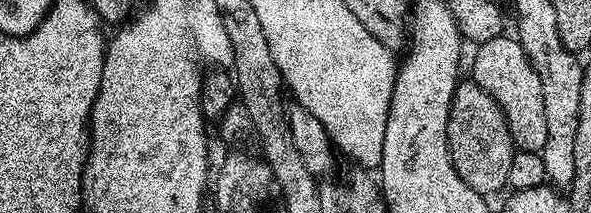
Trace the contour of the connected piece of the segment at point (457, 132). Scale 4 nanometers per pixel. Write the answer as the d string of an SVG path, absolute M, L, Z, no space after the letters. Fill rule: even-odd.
M471 81L457 82L448 107L448 148L458 177L462 177L462 181L466 181L466 185L470 185L470 189L479 195L493 197L508 187L510 161L517 148L498 101L494 101L482 85Z

